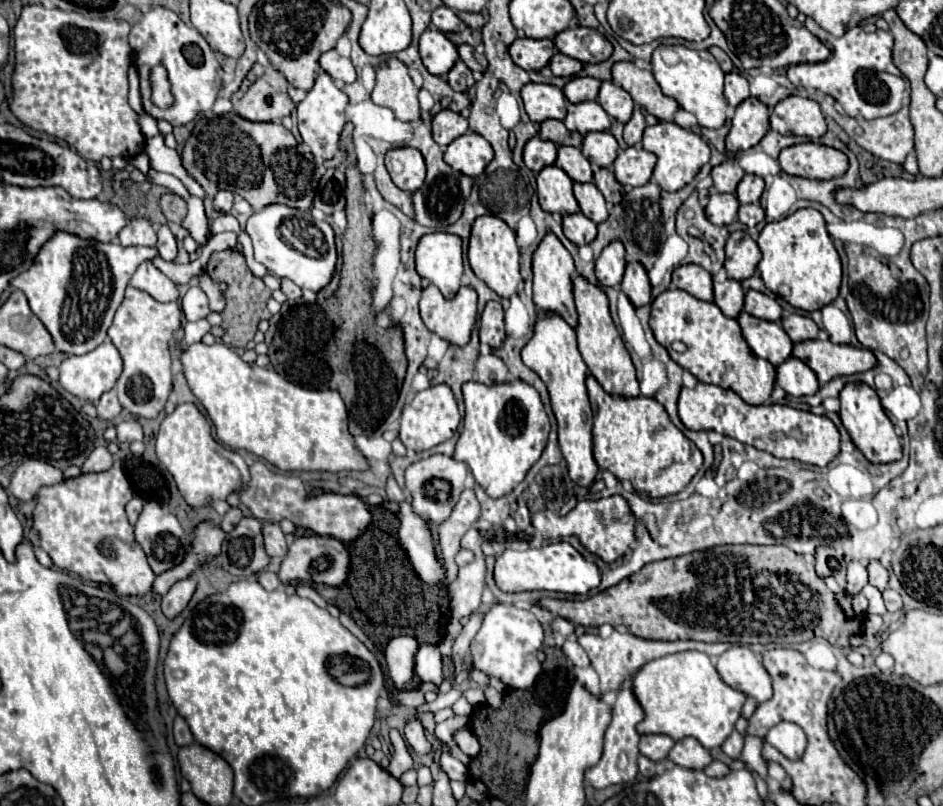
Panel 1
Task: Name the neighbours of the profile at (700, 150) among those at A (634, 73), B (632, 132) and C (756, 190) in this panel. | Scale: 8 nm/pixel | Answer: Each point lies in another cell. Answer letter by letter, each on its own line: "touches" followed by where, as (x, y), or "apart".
A: touches (666, 121)
B: touches (642, 135)
C: apart

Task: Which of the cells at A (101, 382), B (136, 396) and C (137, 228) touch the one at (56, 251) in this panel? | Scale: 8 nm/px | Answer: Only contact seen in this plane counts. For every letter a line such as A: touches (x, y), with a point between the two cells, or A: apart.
A: touches (85, 353)
B: touches (115, 312)
C: touches (135, 245)

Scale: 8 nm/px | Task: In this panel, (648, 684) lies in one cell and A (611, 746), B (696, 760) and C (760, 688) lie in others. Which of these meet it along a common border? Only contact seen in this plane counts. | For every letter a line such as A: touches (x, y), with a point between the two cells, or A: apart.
A: touches (640, 706)
B: touches (696, 740)
C: touches (725, 682)

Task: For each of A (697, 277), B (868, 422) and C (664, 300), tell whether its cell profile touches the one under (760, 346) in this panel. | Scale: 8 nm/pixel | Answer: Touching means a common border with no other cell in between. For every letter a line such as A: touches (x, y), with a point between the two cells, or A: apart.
A: apart
B: apart
C: touches (751, 348)

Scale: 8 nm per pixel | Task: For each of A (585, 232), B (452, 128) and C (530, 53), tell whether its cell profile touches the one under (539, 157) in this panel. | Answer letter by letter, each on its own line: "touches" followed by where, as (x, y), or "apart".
A: apart
B: apart
C: apart

